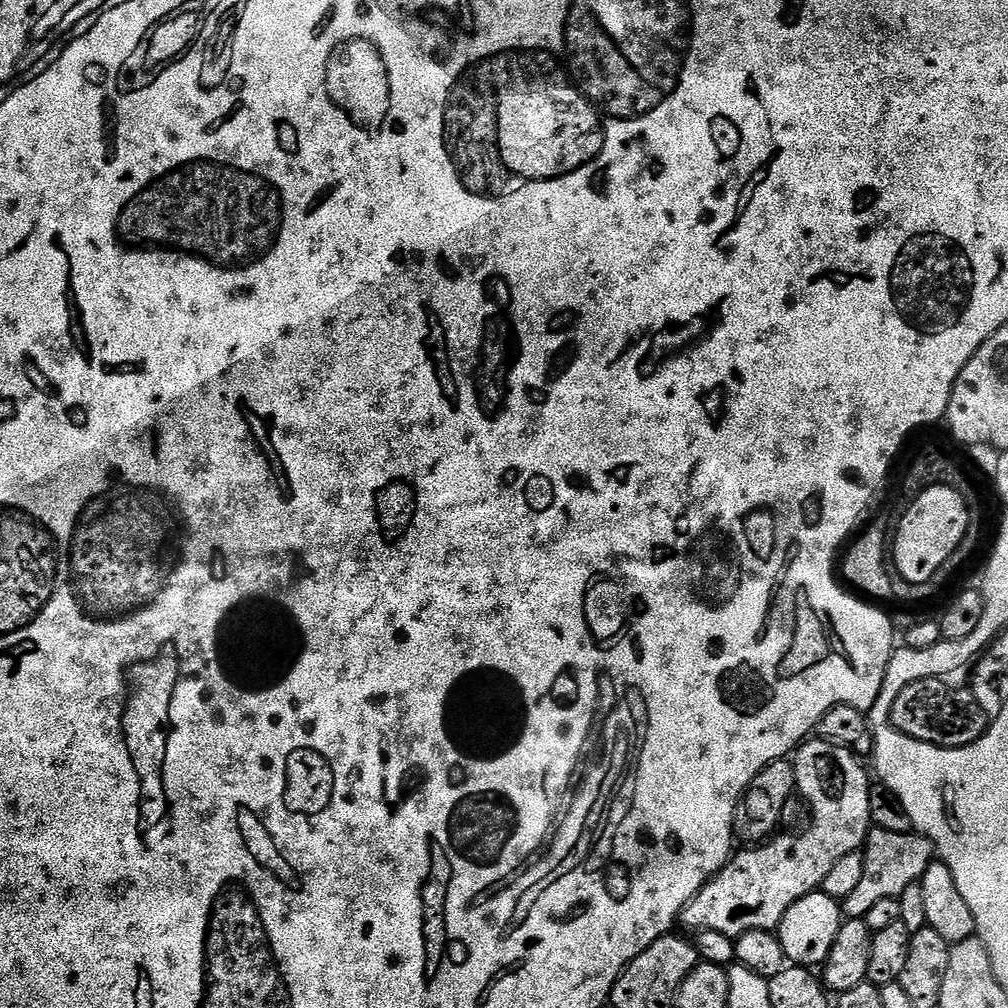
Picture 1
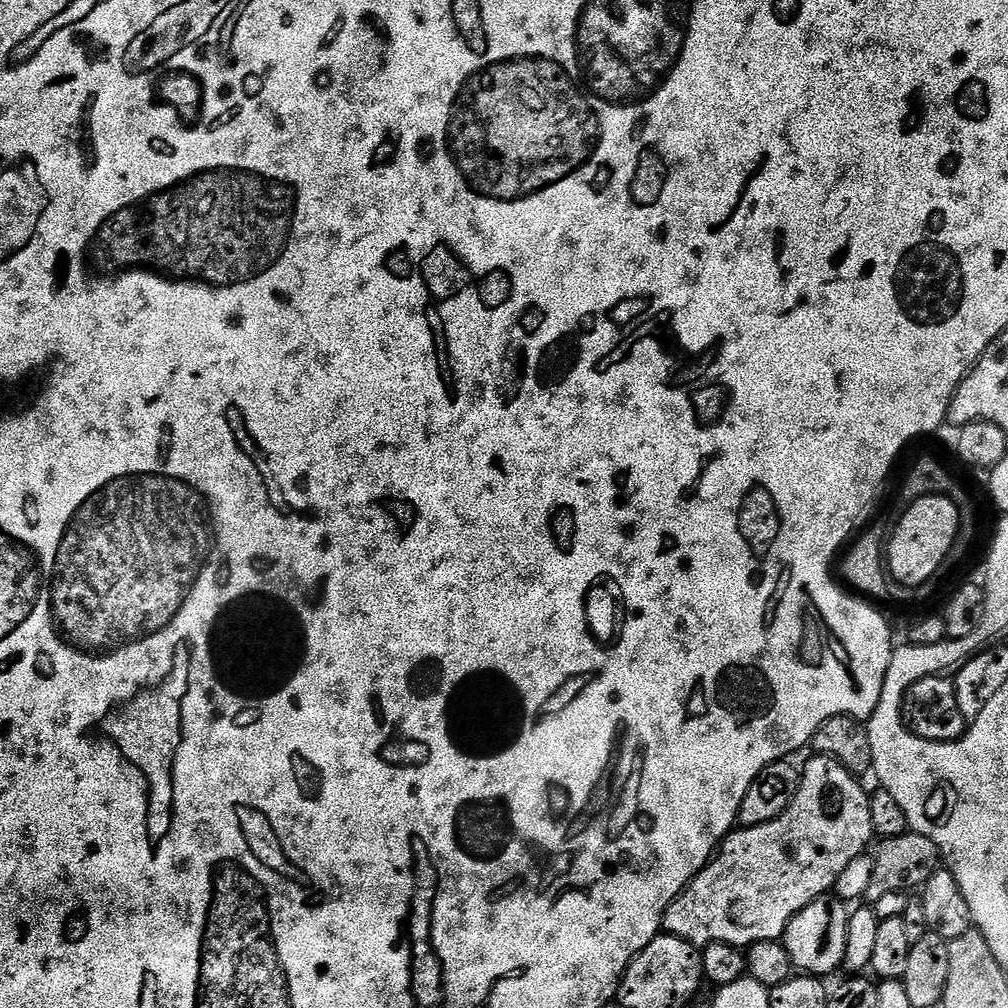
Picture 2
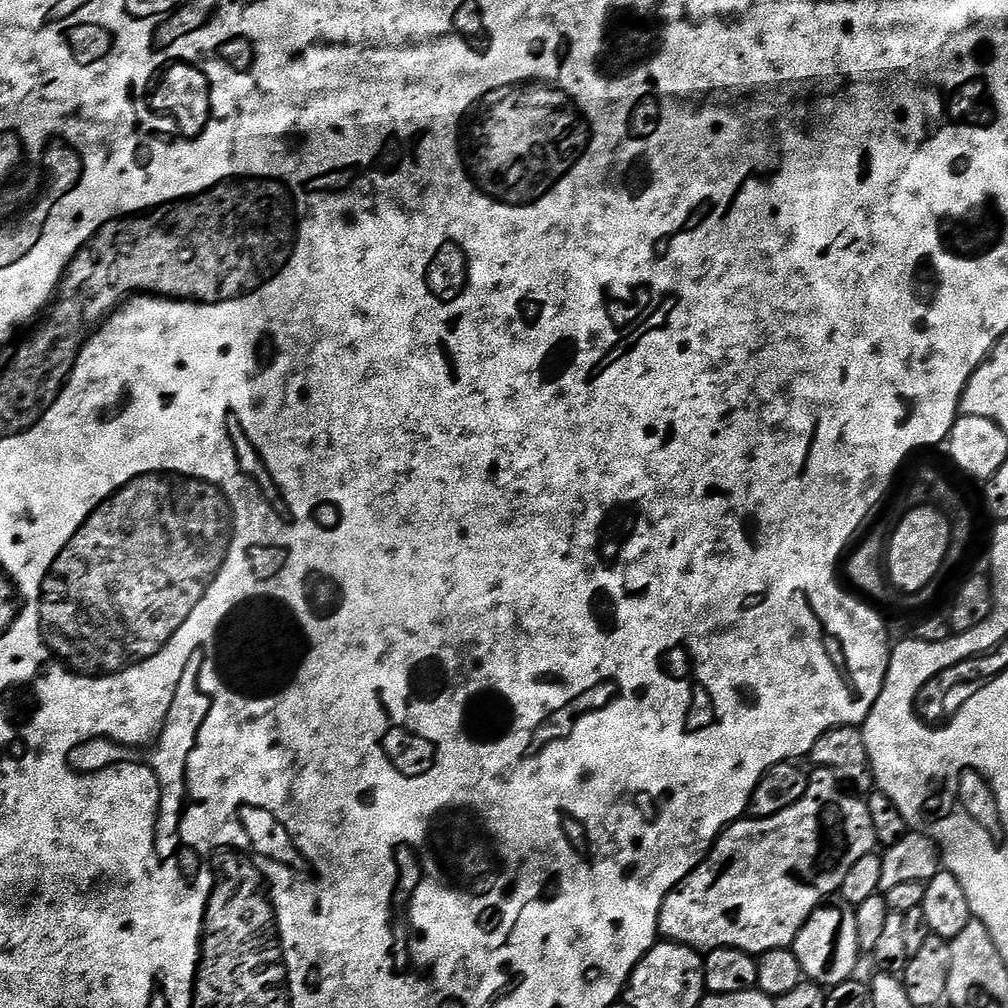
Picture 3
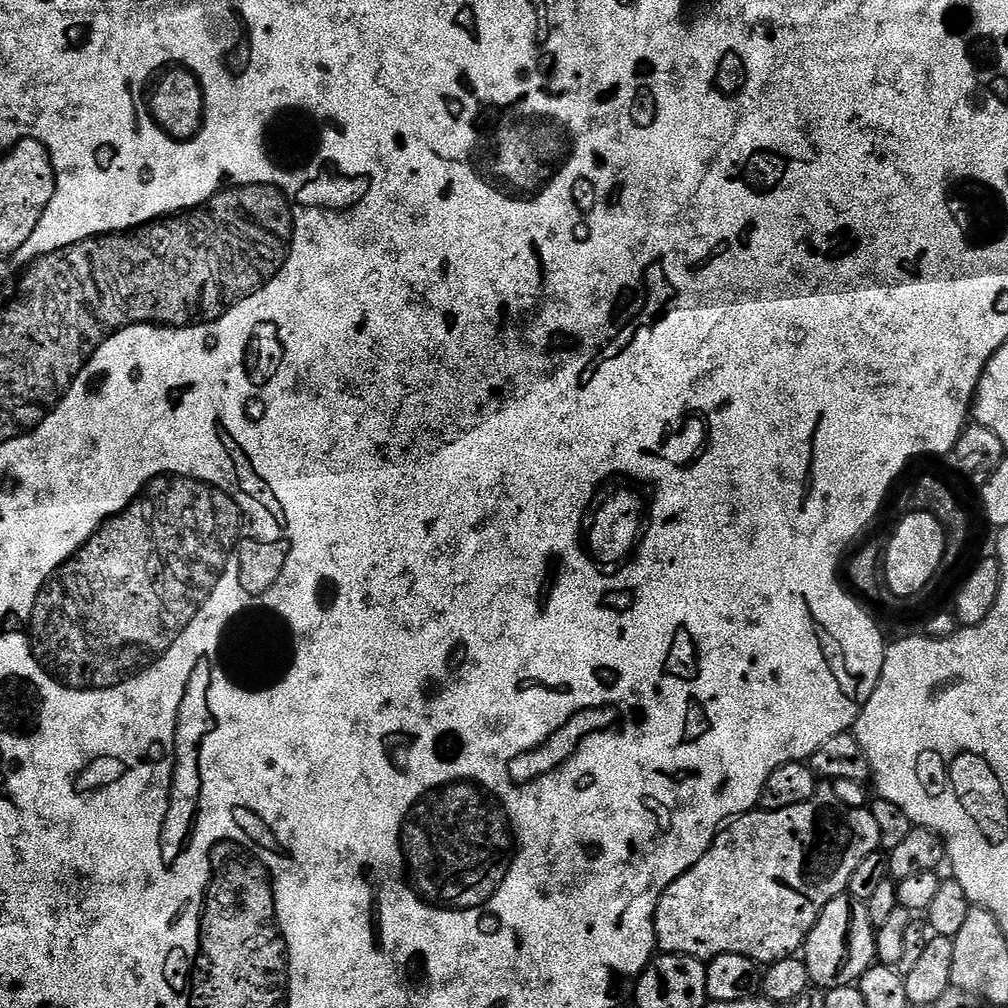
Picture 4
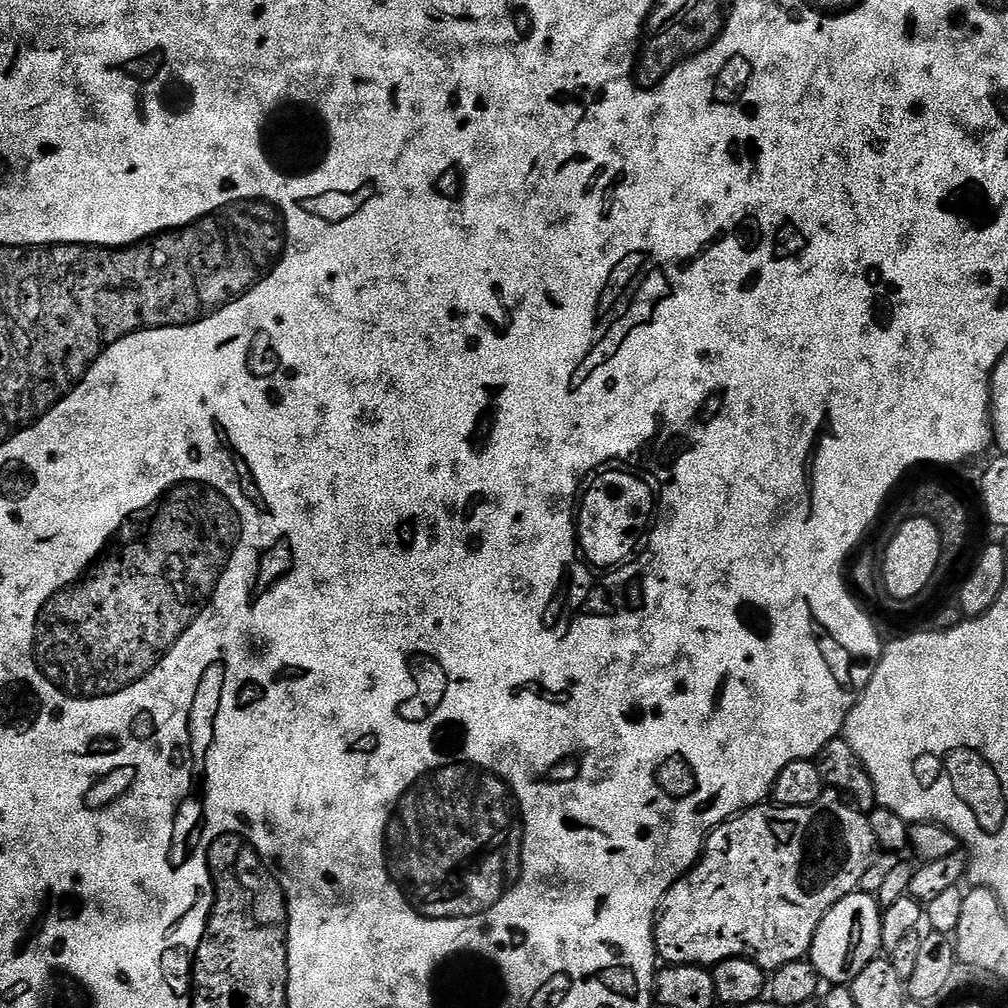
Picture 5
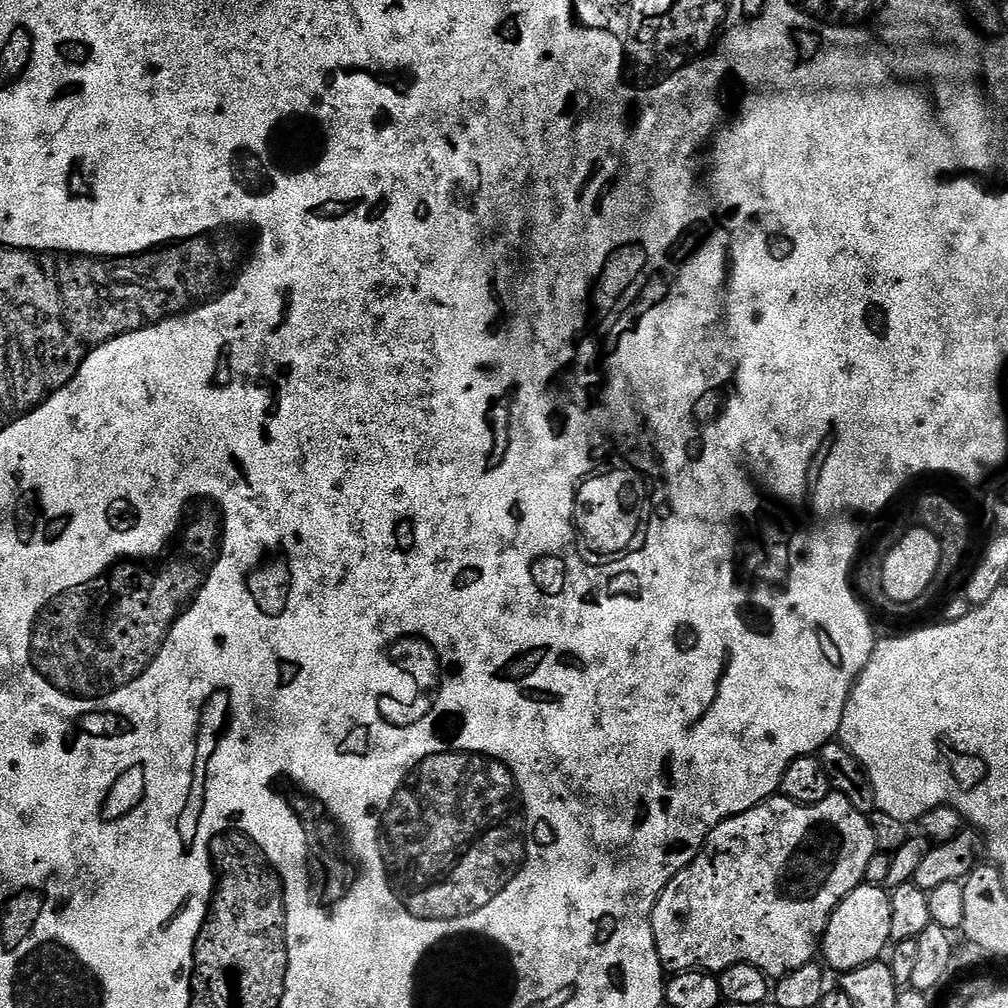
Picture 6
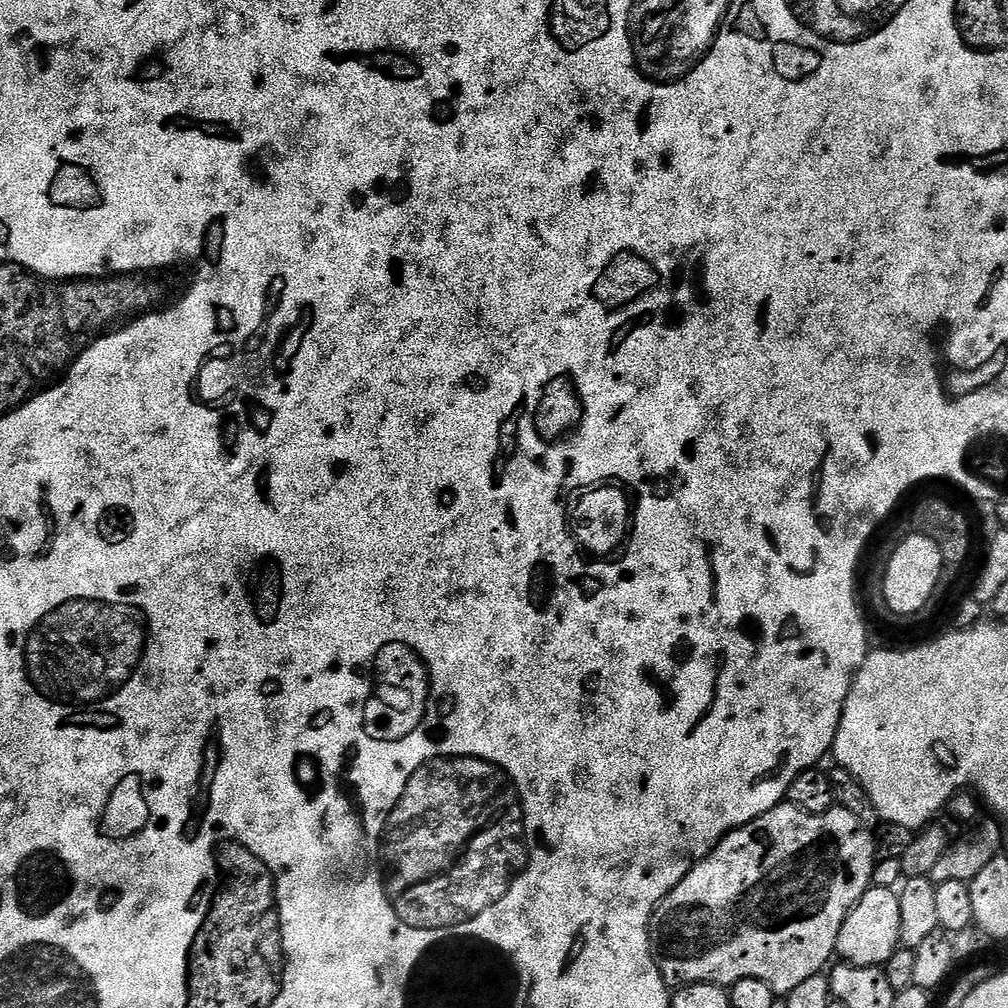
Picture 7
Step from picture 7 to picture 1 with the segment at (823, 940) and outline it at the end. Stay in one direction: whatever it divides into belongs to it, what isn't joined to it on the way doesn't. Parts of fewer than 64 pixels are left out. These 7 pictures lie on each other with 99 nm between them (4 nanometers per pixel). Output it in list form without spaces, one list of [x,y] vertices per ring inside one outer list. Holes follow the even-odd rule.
[[[809,738],[796,749],[794,753],[794,763],[796,766],[796,792],[801,796],[806,803],[812,807],[812,821],[809,822],[808,828],[804,828],[801,832],[792,832],[789,836],[780,836],[776,834],[767,842],[761,843],[759,846],[748,846],[743,850],[745,852],[737,851],[729,860],[728,865],[722,869],[717,876],[713,876],[711,880],[705,884],[704,889],[699,892],[692,901],[687,904],[680,912],[679,923],[685,924],[686,927],[692,928],[696,932],[705,932],[706,930],[718,930],[718,934],[726,934],[730,937],[741,936],[746,934],[746,930],[766,930],[771,932],[779,929],[782,918],[786,914],[786,910],[798,902],[798,898],[802,898],[806,894],[817,891],[823,885],[826,874],[830,874],[830,869],[841,858],[846,858],[846,854],[854,854],[863,849],[864,843],[868,841],[868,833],[872,831],[874,825],[870,818],[870,794],[868,793],[870,787],[870,779],[868,780],[868,772],[863,768],[861,757],[856,756],[850,750],[846,750],[842,746],[834,746],[830,742],[821,740],[819,738]]]

